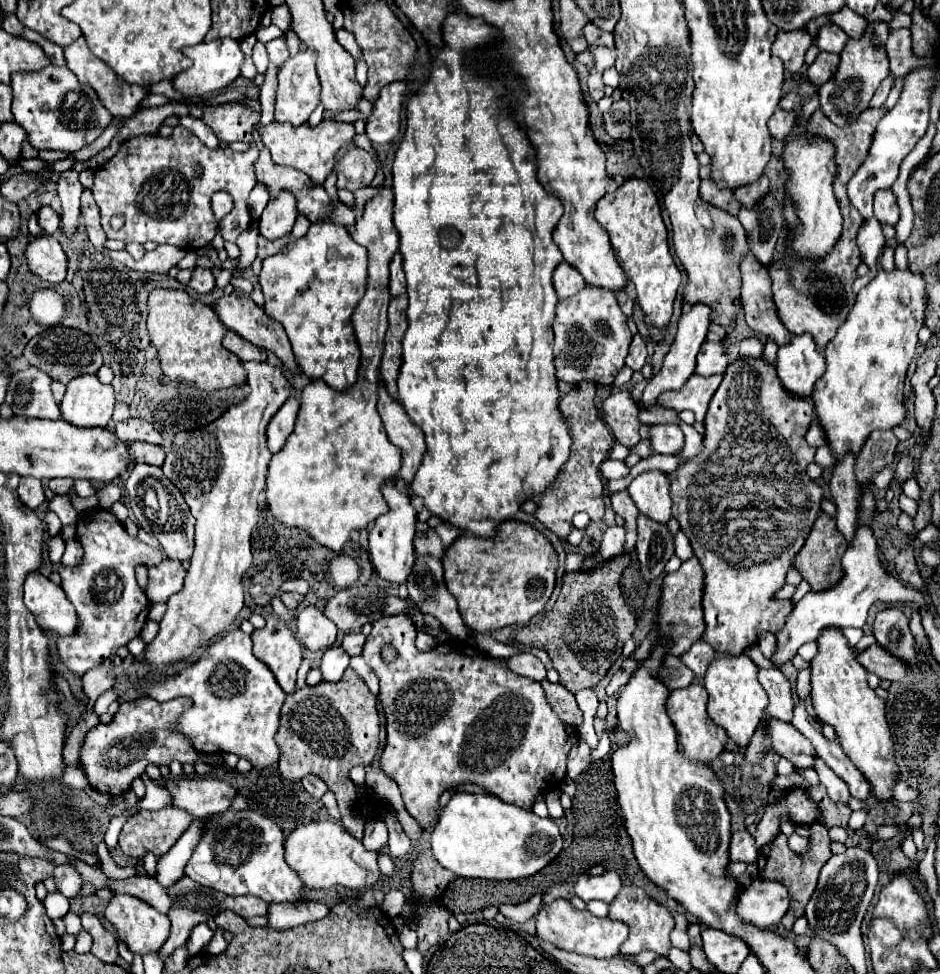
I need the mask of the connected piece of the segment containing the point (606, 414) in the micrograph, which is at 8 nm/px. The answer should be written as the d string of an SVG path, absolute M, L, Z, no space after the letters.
M626 391L610 395L602 405L604 423L610 427L614 439L624 447L634 447L640 441L638 435L640 425L636 415L638 415L638 407Z

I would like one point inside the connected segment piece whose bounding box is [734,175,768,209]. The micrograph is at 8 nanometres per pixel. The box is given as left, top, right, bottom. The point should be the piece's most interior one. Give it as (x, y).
(748, 196)

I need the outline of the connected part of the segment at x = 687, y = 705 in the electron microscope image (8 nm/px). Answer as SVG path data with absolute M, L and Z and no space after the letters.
M688 685L684 689L676 689L668 695L666 701L666 713L674 723L674 729L678 733L678 745L684 757L688 759L698 759L698 761L710 761L718 757L718 753L724 751L724 745L728 741L728 735L724 729L720 729L716 723L706 713L706 703L708 703L708 693L702 685Z

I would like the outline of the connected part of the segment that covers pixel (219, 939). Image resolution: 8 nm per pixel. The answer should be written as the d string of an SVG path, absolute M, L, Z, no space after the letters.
M216 932L212 940L206 946L206 950L211 955L218 955L226 949L228 942L223 937L222 932Z

